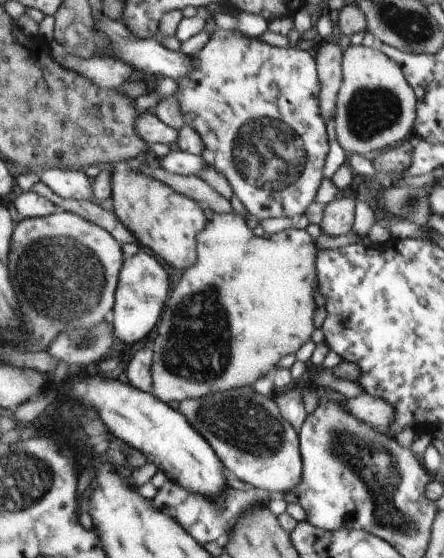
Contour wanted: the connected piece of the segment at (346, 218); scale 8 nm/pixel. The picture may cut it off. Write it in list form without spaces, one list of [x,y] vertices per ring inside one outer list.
[[[337,195],[333,201],[327,202],[323,208],[323,217],[318,226],[320,231],[329,237],[347,234],[352,230],[354,222],[354,202],[350,196]]]

